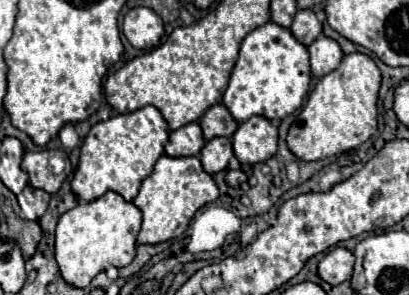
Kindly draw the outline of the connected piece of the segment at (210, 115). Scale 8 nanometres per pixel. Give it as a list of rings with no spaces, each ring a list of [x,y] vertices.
[[[217,103],[201,117],[199,125],[203,129],[205,139],[213,139],[213,137],[231,137],[239,123],[233,119],[233,115],[223,103]]]

